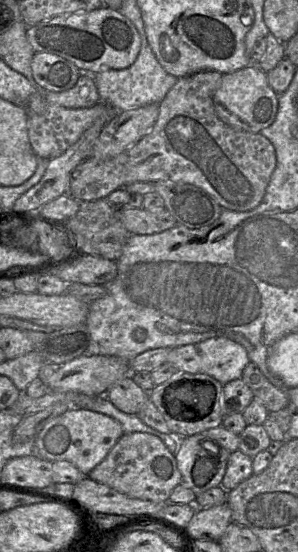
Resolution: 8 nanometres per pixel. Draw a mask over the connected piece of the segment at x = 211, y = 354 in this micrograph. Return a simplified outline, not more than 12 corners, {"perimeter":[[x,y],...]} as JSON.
{"perimeter":[[225,337],[195,345],[201,372],[223,385],[241,378],[250,361]]}

